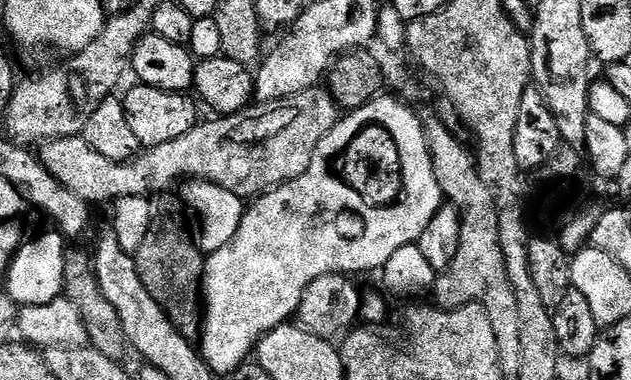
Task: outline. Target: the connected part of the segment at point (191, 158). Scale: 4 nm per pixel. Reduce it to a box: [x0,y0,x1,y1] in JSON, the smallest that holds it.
[40,88,340,204]

